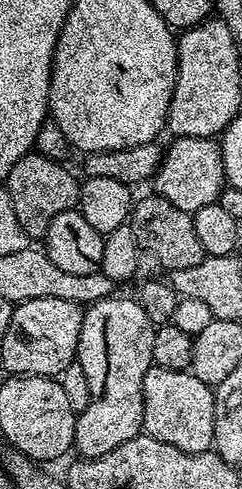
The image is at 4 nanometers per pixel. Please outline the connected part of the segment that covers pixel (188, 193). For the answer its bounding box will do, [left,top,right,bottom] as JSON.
[155,138,226,215]

